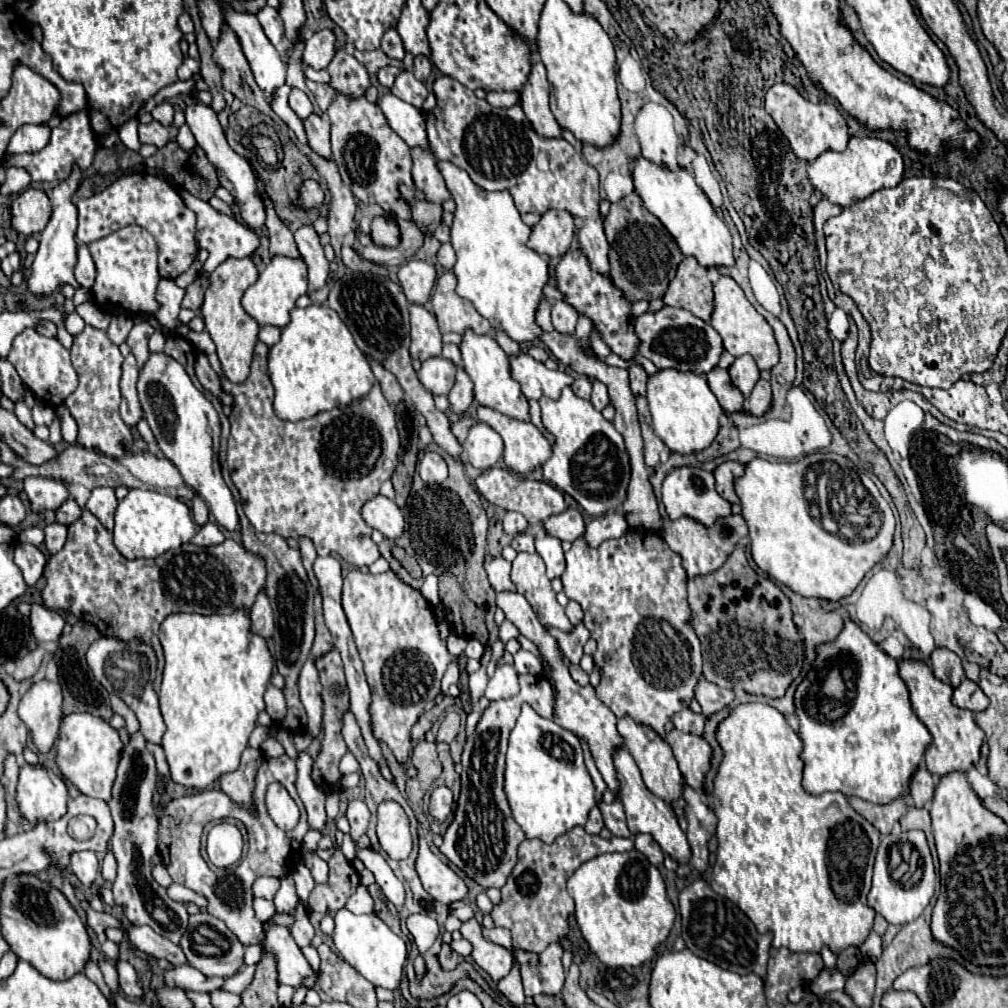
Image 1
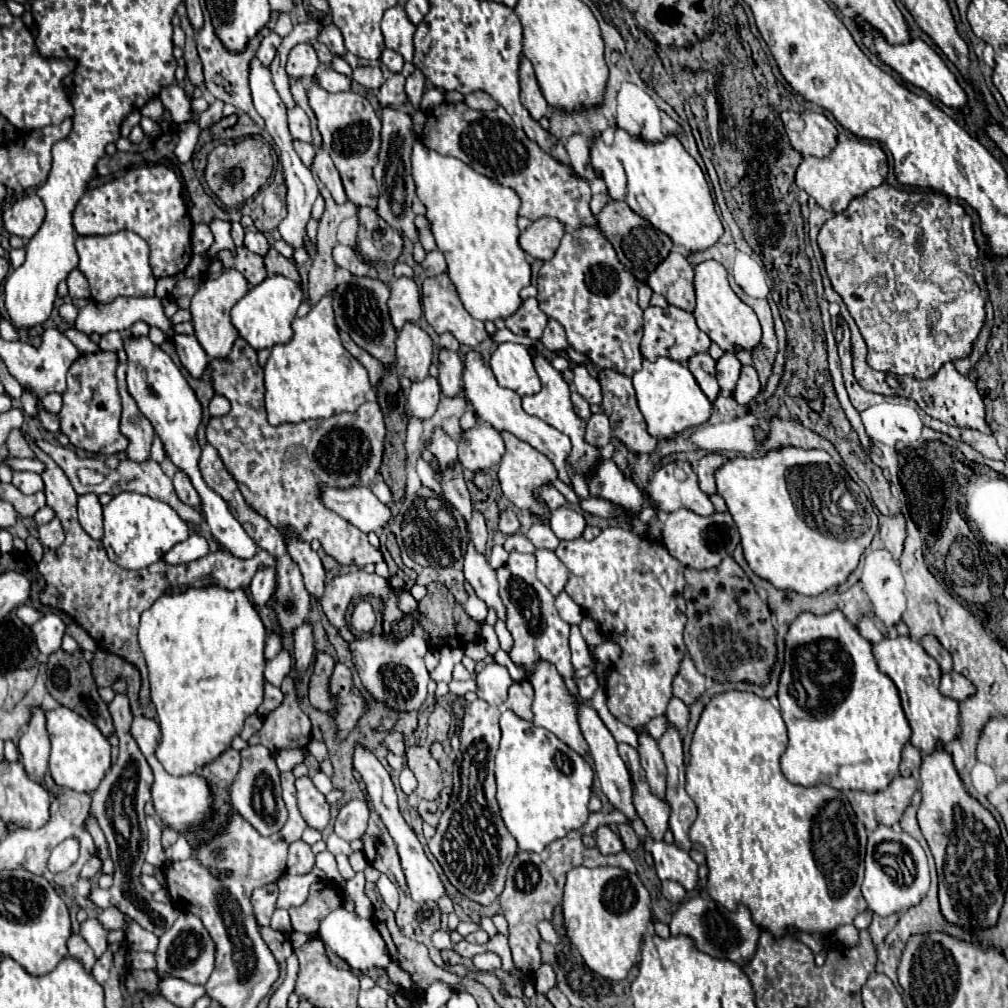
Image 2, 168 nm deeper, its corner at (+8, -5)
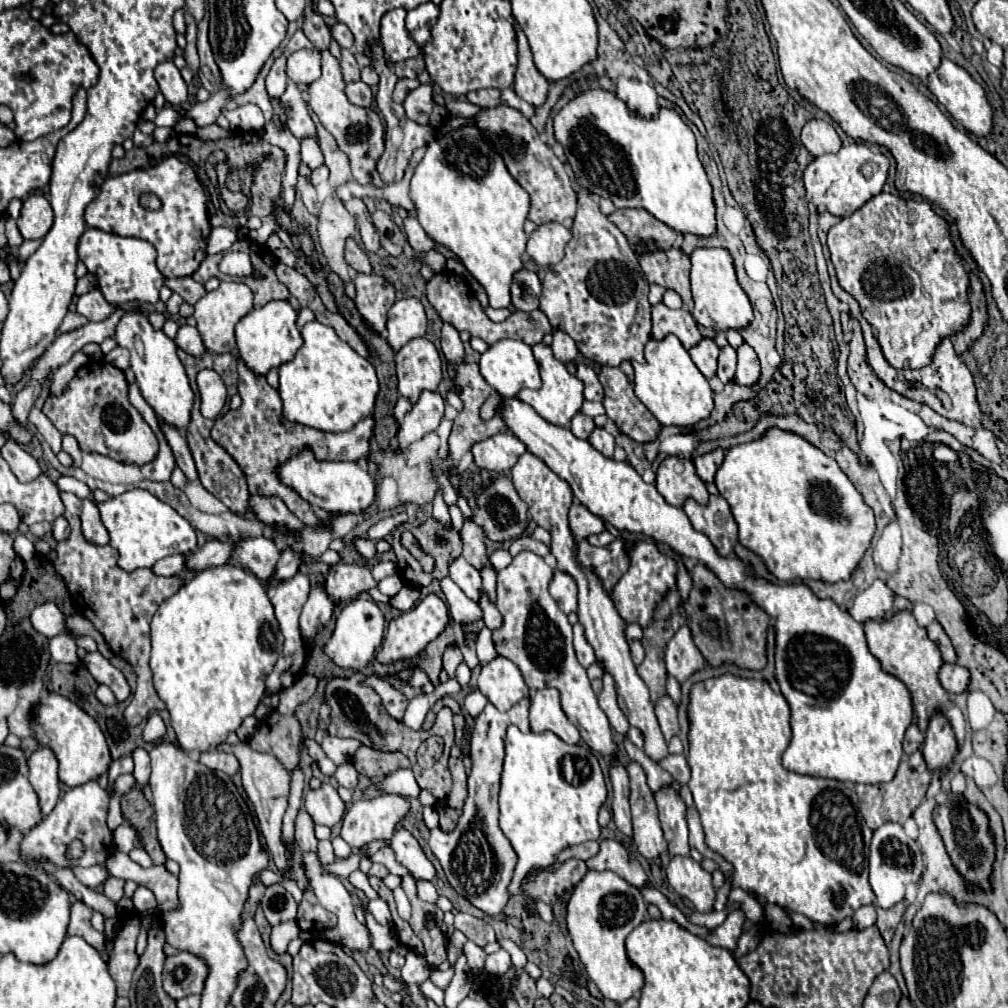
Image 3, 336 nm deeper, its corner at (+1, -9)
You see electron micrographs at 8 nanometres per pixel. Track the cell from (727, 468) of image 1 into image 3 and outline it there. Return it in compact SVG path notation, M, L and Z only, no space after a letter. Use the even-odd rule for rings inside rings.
M714 450L706 456L698 456L694 458L694 464L696 464L696 472L698 476L704 480L704 482L714 482L714 474L718 472L720 464L724 462L724 450Z

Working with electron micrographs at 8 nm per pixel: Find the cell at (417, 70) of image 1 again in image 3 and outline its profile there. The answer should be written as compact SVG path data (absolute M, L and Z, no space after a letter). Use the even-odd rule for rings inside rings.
M420 84L416 90L412 90L404 100L406 116L422 126L428 126L428 118L432 114L434 100L432 100L432 84Z

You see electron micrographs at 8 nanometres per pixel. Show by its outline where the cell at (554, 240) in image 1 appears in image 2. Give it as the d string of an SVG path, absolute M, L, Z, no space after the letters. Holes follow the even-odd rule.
M553 218L535 220L525 232L519 236L521 248L539 260L551 260L559 248L559 242L565 234L565 226Z

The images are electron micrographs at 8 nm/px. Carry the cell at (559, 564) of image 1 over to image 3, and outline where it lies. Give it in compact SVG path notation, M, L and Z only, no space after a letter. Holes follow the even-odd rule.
M554 570L552 582L550 582L550 594L566 614L576 612L576 580L572 580L572 576L568 576L566 572Z

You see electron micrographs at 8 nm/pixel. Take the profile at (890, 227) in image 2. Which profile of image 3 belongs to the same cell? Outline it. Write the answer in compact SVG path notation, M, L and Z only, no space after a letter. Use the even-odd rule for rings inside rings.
M882 192L870 198L852 216L842 218L836 226L830 228L828 248L840 286L860 304L862 316L872 324L884 358L888 364L892 364L892 368L926 368L932 362L936 344L940 344L944 336L950 338L964 332L970 324L970 278L964 266L964 258L954 250L950 224L938 216L928 202L904 200L900 196Z

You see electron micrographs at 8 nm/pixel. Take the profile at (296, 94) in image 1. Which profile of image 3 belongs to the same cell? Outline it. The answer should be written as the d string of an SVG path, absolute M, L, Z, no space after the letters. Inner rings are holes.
M308 136L308 140L300 140L300 156L310 166L310 170L318 168L324 162L324 156L320 156L320 144L316 136Z

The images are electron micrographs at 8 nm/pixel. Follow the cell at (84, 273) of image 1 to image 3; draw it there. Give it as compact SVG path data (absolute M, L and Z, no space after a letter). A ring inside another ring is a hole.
M98 288L82 294L76 304L78 304L78 312L82 316L86 316L88 320L96 320L96 322L108 318L114 312L114 306L110 306L104 300L104 296L102 296L102 292Z

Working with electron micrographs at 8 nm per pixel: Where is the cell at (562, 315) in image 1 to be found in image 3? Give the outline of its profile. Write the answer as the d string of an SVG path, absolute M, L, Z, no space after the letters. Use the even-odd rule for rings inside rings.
M556 330L554 332L554 340L552 340L552 352L554 352L554 356L560 360L560 362L570 362L570 360L574 360L576 356L578 356L578 348L576 348L576 344L574 344L574 340L566 334L566 332L562 332L562 330Z

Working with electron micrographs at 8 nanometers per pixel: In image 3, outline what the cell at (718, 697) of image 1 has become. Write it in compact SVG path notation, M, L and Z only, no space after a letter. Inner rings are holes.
M682 626L666 646L666 670L680 684L706 666L704 656L694 646L688 626Z

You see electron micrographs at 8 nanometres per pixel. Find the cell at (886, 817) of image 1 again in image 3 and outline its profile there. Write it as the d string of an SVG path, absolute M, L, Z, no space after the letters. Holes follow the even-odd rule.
M918 750L912 756L902 758L894 780L890 780L886 784L874 784L874 786L856 784L856 794L860 800L860 812L862 812L868 828L876 830L884 822L904 824L912 816L912 812L920 806L920 802L922 802L922 798L930 786L930 778L932 778L932 772L926 768L922 752Z

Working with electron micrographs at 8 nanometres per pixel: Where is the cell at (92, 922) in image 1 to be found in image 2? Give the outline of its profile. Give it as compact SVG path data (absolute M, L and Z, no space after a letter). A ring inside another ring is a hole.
M107 908L107 910L103 910L97 918L101 920L101 924L103 924L107 930L125 928L125 932L129 932L129 928L127 928L127 924L125 924L125 920L123 920L123 914L121 914L117 908Z

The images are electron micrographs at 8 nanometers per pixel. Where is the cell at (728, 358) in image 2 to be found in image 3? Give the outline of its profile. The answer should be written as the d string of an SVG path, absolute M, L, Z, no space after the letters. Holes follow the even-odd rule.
M726 346L720 350L720 356L718 356L718 378L728 384L734 380L734 374L736 374L736 350L732 346Z

